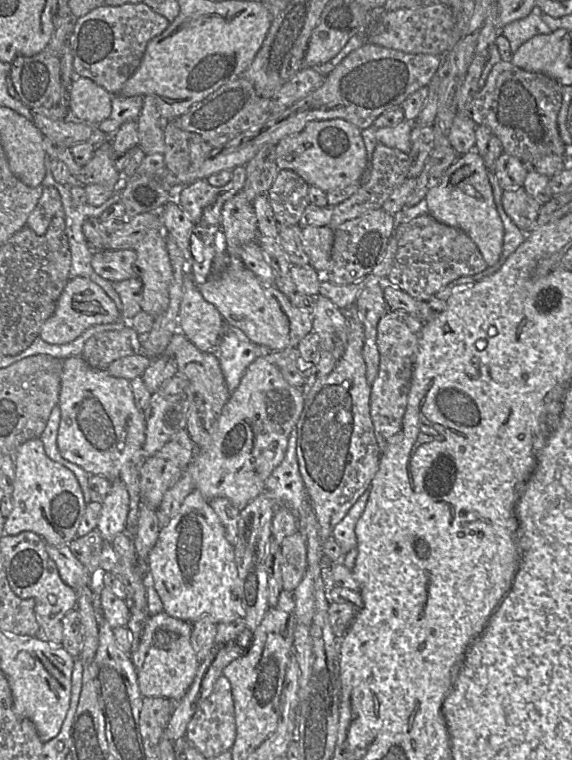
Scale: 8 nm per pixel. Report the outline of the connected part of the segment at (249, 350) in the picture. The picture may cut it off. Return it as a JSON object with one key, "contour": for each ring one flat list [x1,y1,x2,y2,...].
{"contour":[[227,329,221,335,212,353,217,357,227,388,233,392,240,384,247,368,256,359,260,351,270,351,250,342,241,333]]}

